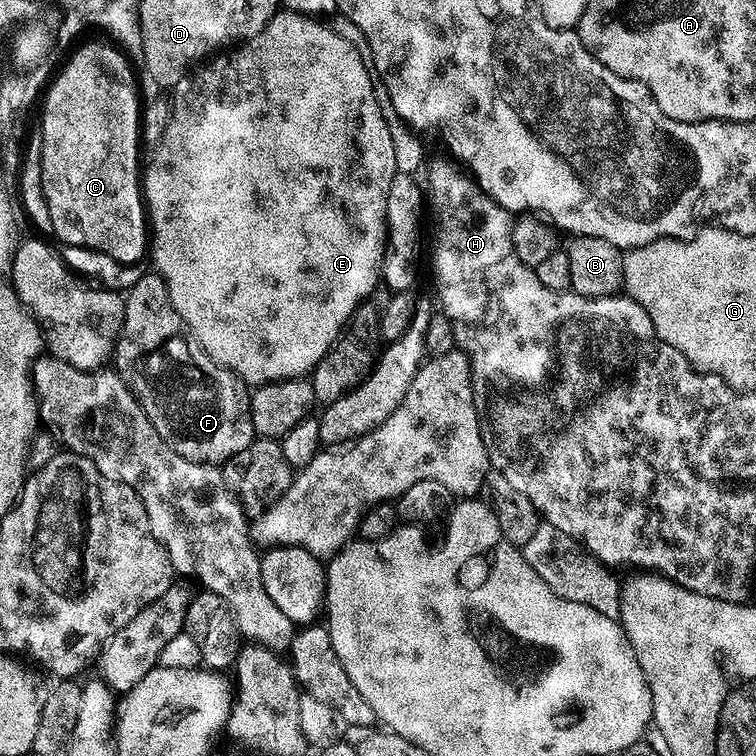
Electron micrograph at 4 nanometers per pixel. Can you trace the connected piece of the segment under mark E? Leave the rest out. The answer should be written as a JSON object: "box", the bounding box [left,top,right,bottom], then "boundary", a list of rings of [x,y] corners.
{"box":[142,10,396,386],"boundary":[[[277,10],[270,18],[270,22],[256,36],[243,41],[239,46],[233,47],[227,54],[217,55],[209,59],[203,66],[189,71],[188,75],[182,77],[175,88],[171,89],[170,99],[172,105],[172,117],[166,126],[165,136],[159,148],[155,149],[152,165],[147,165],[142,176],[142,195],[146,201],[146,216],[150,221],[150,260],[154,263],[155,271],[160,273],[161,278],[166,282],[166,290],[174,310],[186,322],[192,339],[203,346],[208,355],[229,373],[235,374],[249,386],[269,384],[275,380],[294,380],[304,378],[316,367],[318,361],[331,350],[337,338],[344,330],[344,325],[354,314],[354,310],[360,304],[365,303],[375,293],[378,287],[378,273],[382,266],[382,254],[384,253],[384,231],[386,230],[386,194],[390,194],[390,182],[396,177],[394,166],[394,146],[390,142],[390,126],[386,126],[386,118],[382,118],[382,110],[378,106],[378,98],[374,98],[374,76],[373,73],[362,66],[362,58],[346,38],[336,33],[335,27],[328,28],[319,19],[303,16],[297,12]]]}

